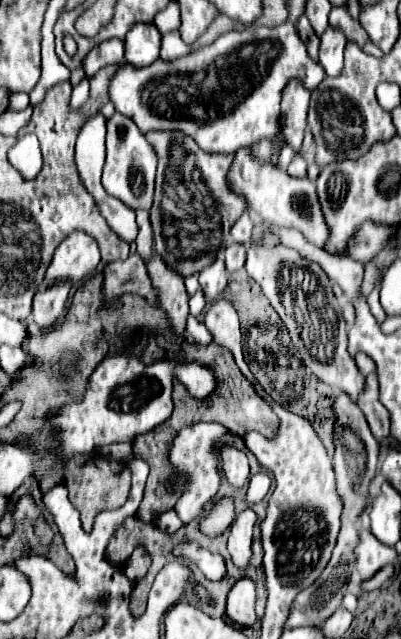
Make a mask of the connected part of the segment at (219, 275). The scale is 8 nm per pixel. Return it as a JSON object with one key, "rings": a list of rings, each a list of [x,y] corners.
{"rings":[[[216,258],[208,268],[204,268],[200,272],[200,286],[206,294],[208,302],[214,302],[226,288],[226,268],[224,268],[224,260]]]}

